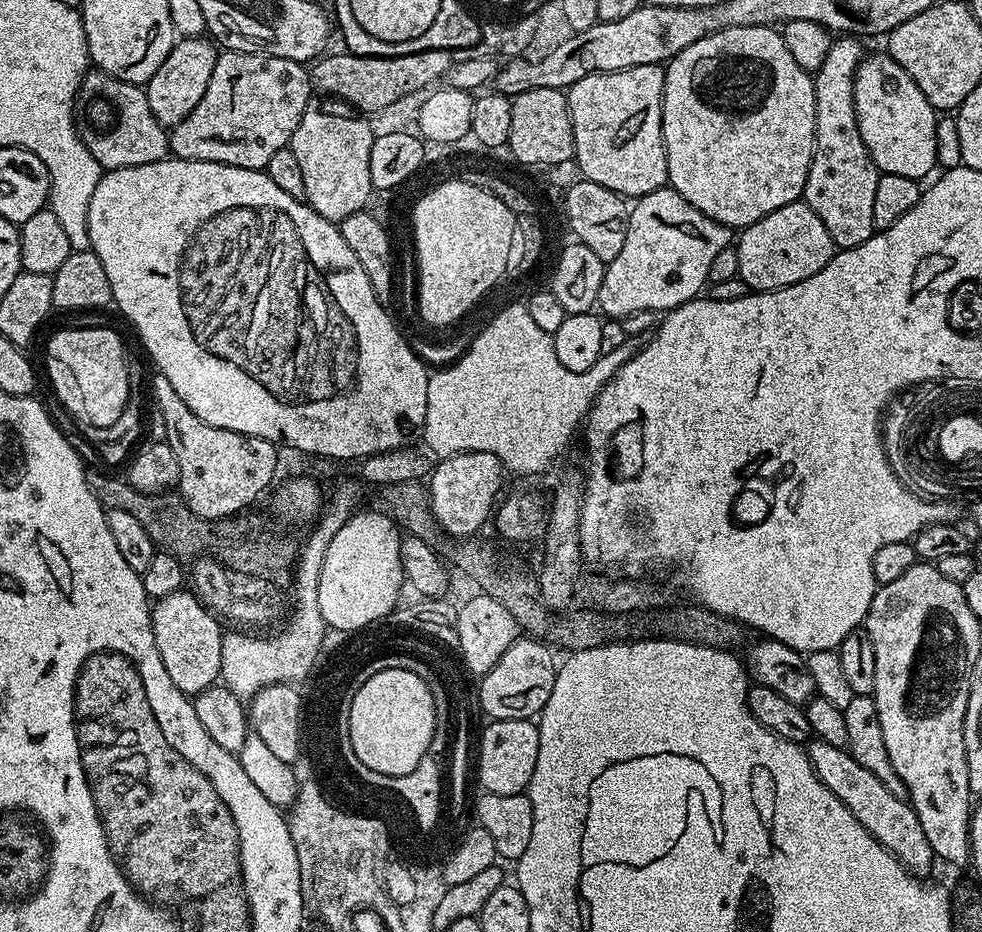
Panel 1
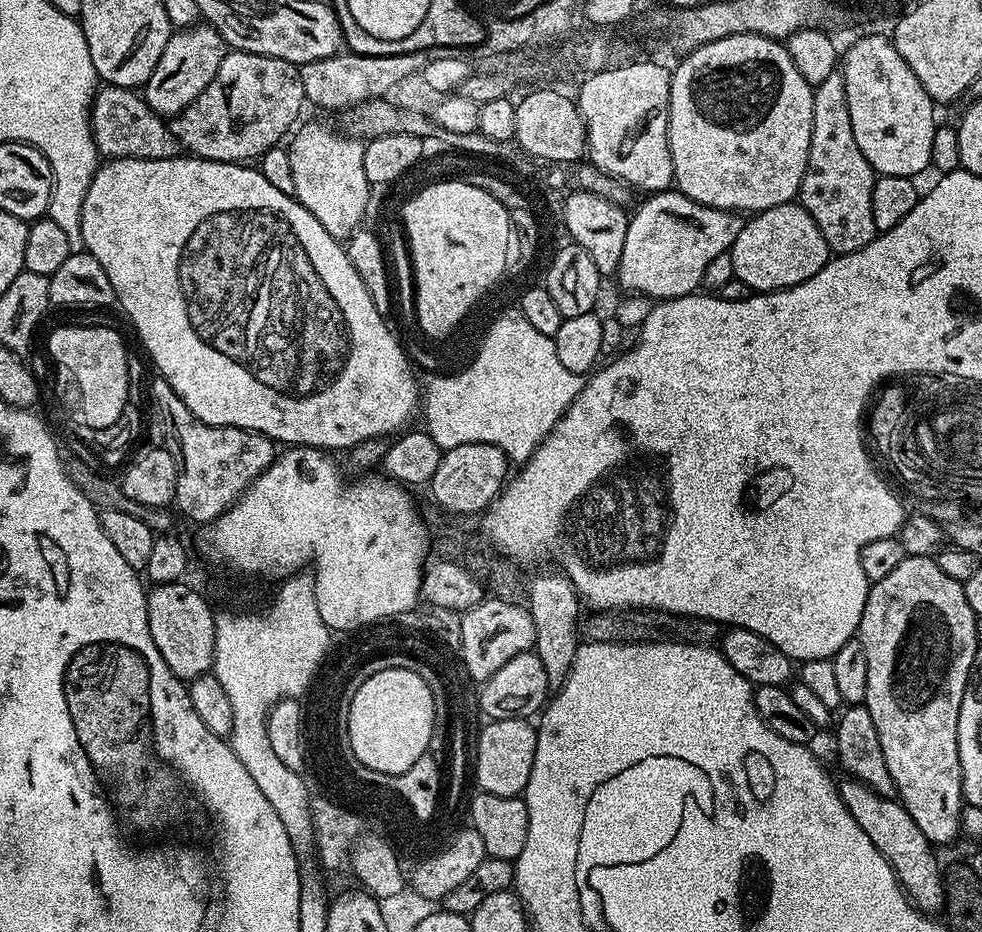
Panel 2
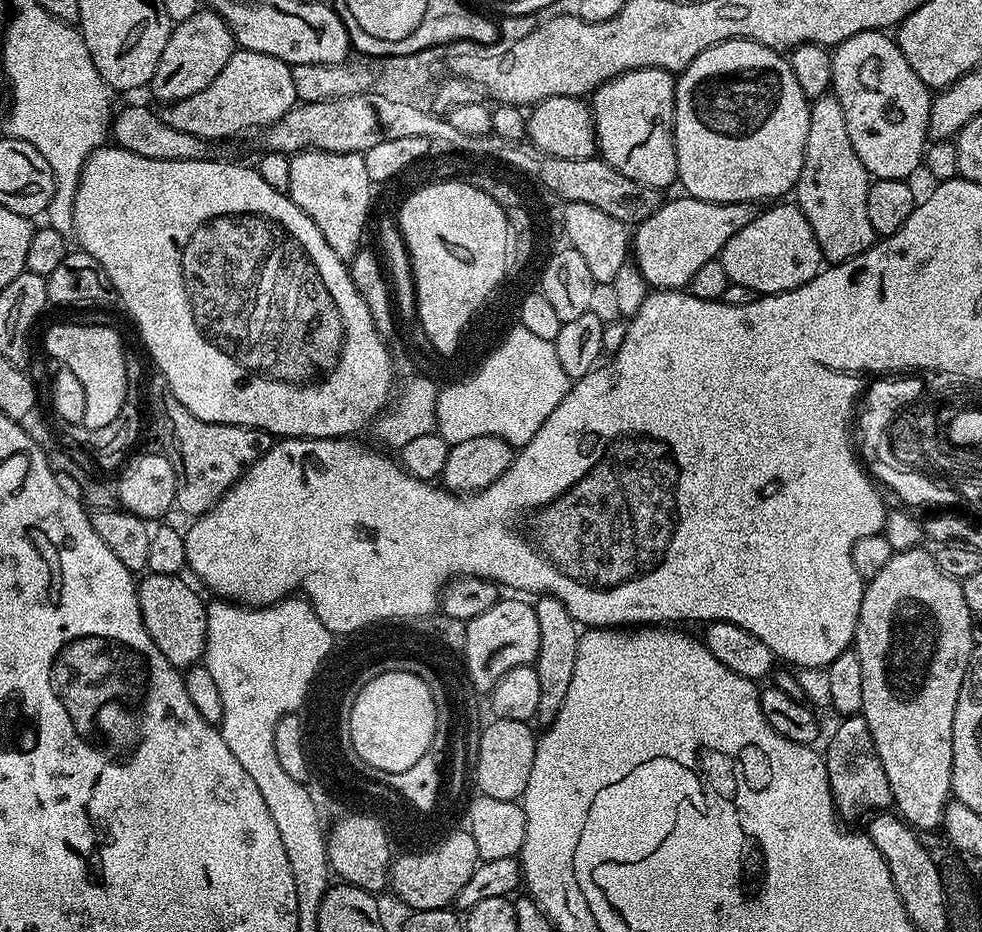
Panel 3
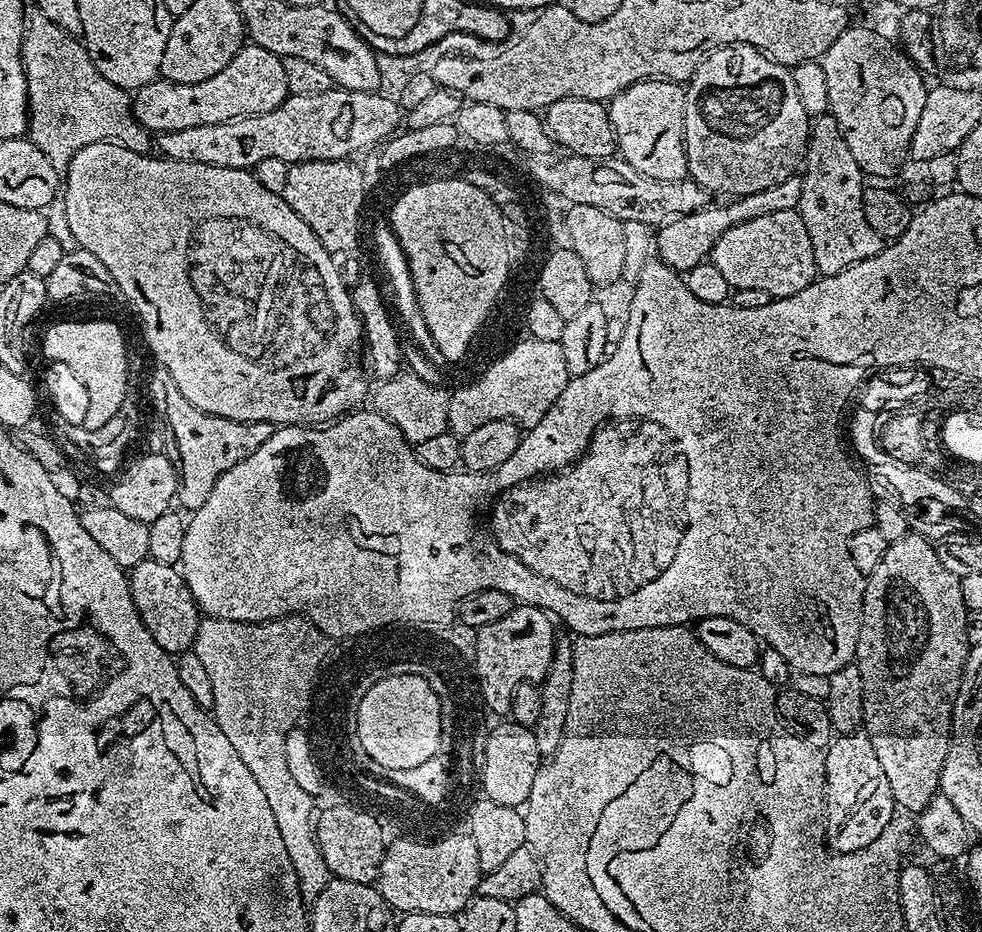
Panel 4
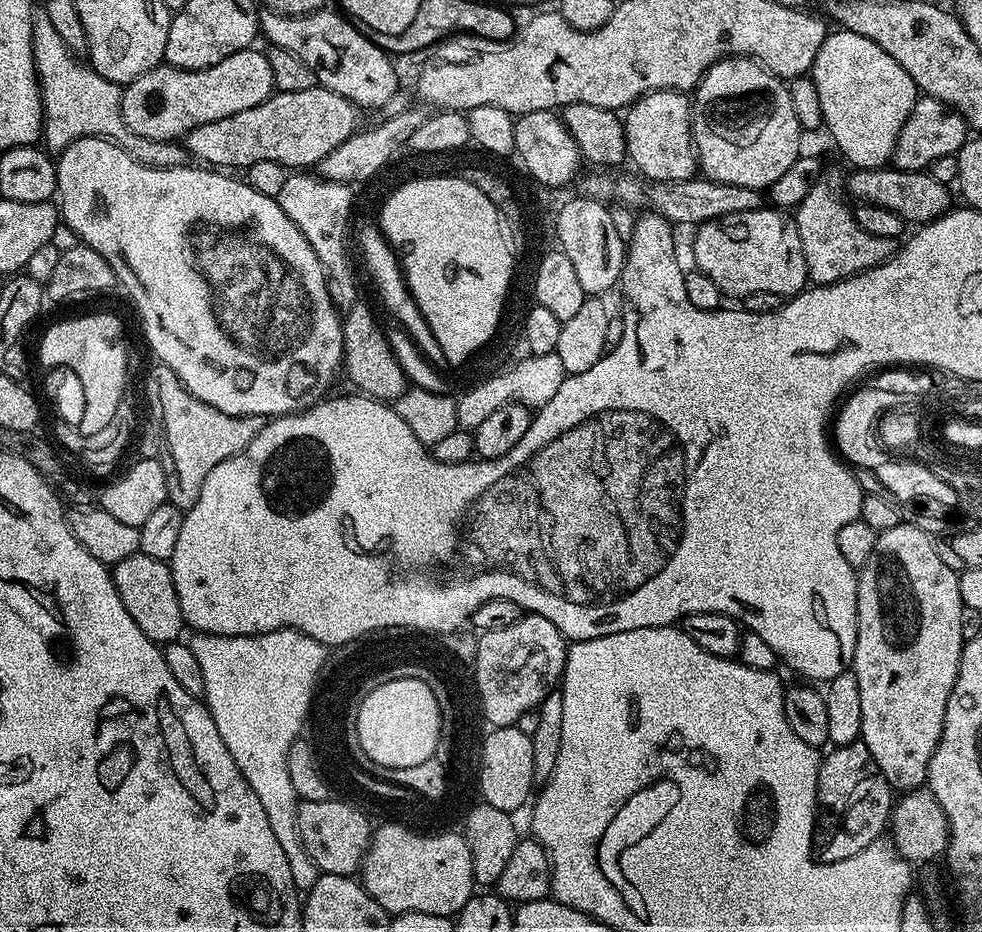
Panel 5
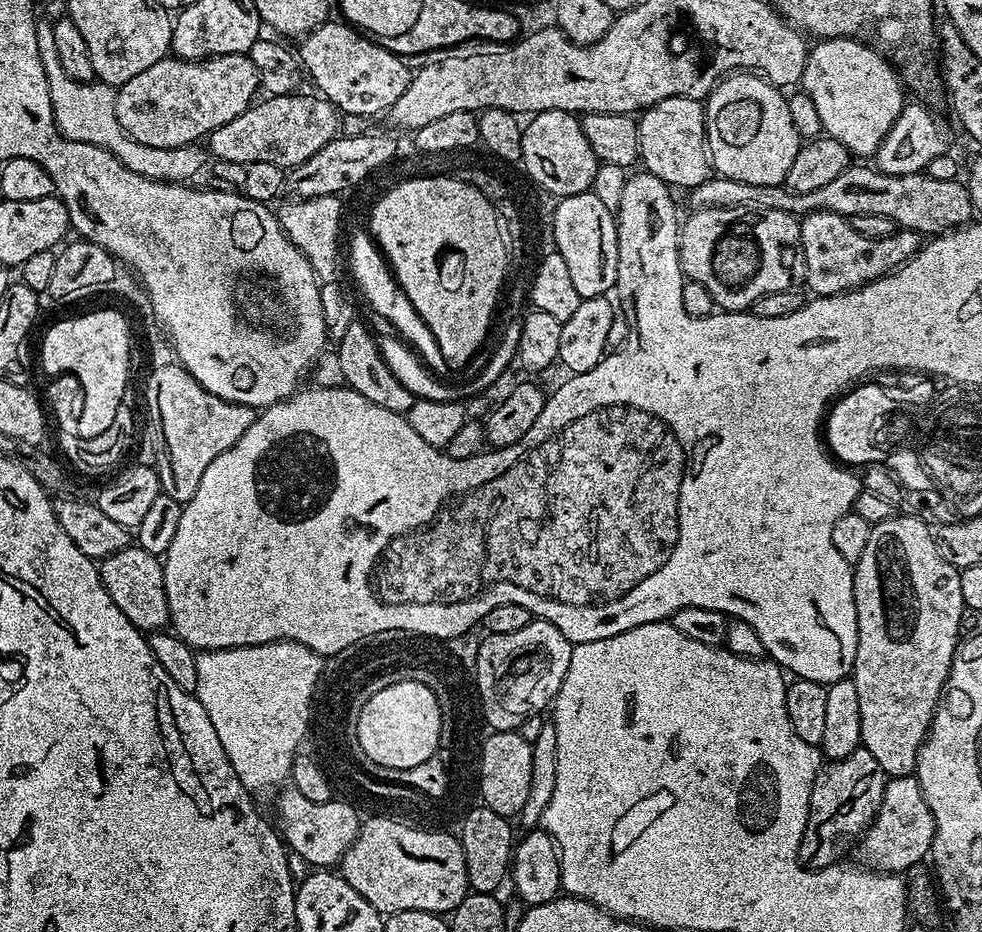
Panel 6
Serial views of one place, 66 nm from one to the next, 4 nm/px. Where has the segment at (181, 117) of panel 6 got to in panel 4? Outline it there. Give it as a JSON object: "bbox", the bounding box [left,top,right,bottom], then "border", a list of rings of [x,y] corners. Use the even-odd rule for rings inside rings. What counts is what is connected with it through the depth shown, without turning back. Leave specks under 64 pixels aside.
{"bbox":[132,42,288,133],"border":[[[248,42],[230,66],[218,70],[214,78],[193,84],[175,84],[163,78],[151,80],[146,86],[135,89],[132,96],[132,114],[149,133],[186,130],[189,126],[206,126],[233,120],[239,116],[266,114],[288,97],[284,62],[270,50]]]}

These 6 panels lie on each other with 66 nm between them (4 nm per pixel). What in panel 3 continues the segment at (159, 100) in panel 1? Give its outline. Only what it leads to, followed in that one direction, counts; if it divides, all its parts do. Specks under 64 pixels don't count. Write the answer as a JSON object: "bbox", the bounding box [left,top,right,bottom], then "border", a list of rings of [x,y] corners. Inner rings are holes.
{"bbox":[150,10,237,102],"border":[[[198,10],[186,22],[175,25],[166,42],[166,50],[162,50],[162,58],[158,58],[158,70],[154,70],[150,91],[163,102],[190,98],[190,94],[198,94],[198,90],[206,90],[218,74],[222,74],[222,66],[230,62],[233,52],[237,51],[236,39],[232,36],[230,26],[224,19],[211,10]]]}

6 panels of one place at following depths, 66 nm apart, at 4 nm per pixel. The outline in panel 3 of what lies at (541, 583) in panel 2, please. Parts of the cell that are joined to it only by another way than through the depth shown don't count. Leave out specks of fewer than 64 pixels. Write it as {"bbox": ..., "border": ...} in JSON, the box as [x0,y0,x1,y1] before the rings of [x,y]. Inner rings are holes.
{"bbox":[534,596,580,728],"border":[[[552,596],[539,597],[535,601],[536,617],[539,624],[539,654],[534,665],[538,674],[538,710],[534,717],[535,723],[542,728],[551,727],[558,711],[566,700],[574,676],[574,661],[577,658],[577,642],[580,630],[571,614]]]}

